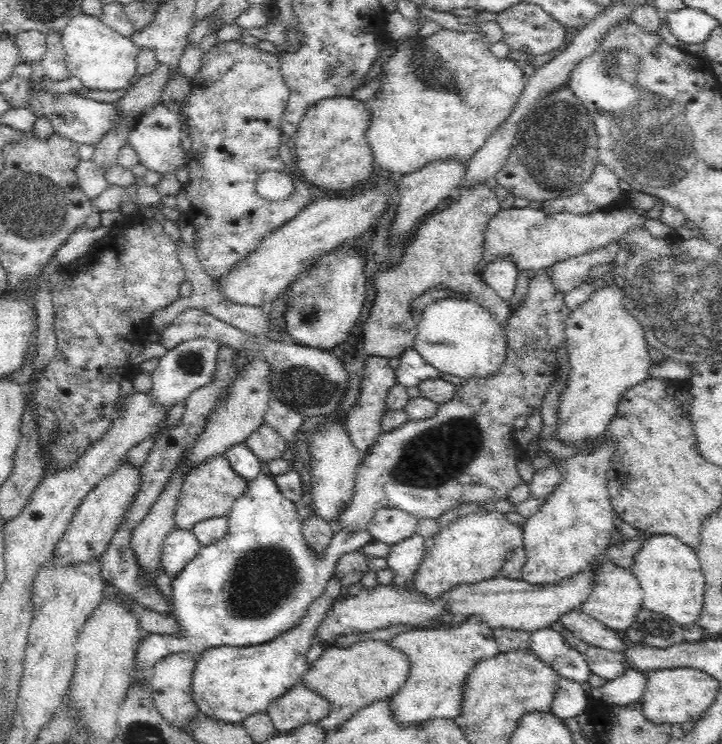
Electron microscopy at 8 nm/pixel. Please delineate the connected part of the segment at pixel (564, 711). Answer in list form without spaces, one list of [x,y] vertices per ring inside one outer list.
[[[563,676],[557,678],[557,693],[554,694],[550,711],[560,717],[562,722],[584,713],[588,704],[588,697],[580,685],[580,683]]]

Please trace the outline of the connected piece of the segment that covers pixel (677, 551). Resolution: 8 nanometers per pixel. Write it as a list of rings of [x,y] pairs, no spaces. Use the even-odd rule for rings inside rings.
[[[671,534],[648,537],[642,541],[641,547],[640,552],[634,554],[634,566],[630,571],[637,578],[643,590],[642,607],[657,613],[664,612],[667,617],[672,618],[681,627],[683,625],[692,626],[701,613],[705,590],[705,578],[701,571],[697,551]]]

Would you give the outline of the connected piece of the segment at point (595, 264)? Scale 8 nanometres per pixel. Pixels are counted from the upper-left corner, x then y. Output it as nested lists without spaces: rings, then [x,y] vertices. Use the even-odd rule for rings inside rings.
[[[616,241],[610,242],[608,246],[598,248],[594,252],[557,262],[547,269],[547,272],[558,290],[570,292],[576,286],[586,282],[590,274],[604,270],[606,264],[612,264],[618,250],[620,247]]]

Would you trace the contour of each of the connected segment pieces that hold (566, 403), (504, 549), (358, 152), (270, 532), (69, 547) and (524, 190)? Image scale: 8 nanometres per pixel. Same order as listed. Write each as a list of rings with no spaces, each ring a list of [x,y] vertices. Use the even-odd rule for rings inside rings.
[[[601,283],[593,287],[588,300],[568,315],[565,322],[565,335],[570,371],[568,380],[565,380],[566,387],[559,396],[558,422],[556,422],[553,439],[584,449],[587,441],[607,433],[607,428],[618,410],[618,402],[622,394],[648,378],[653,361],[648,355],[649,345],[645,341],[641,323],[625,309],[623,291],[615,284]]]
[[[494,508],[494,512],[484,514],[484,516],[471,513],[470,516],[458,517],[456,522],[452,521],[452,524],[448,525],[448,528],[444,527],[440,530],[434,536],[432,548],[425,552],[422,562],[413,574],[412,589],[418,594],[425,594],[426,598],[436,599],[446,594],[448,590],[452,590],[454,586],[484,582],[496,577],[514,550],[523,546],[523,528],[510,524],[500,512],[496,512],[496,509],[498,508]]]
[[[354,97],[325,98],[310,106],[298,126],[294,136],[295,168],[307,184],[322,190],[350,190],[368,182],[373,171],[373,154],[366,141],[366,128],[370,126],[370,107]]]
[[[264,474],[258,475],[259,476],[253,482],[248,483],[246,493],[234,502],[232,510],[227,516],[229,528],[226,531],[226,534],[220,538],[220,540],[202,547],[196,558],[194,558],[180,574],[176,574],[173,578],[171,586],[171,604],[173,605],[173,617],[176,619],[177,624],[179,624],[179,631],[173,635],[149,634],[144,640],[141,640],[135,656],[135,668],[137,670],[150,671],[161,658],[172,653],[184,653],[188,652],[188,650],[190,650],[190,652],[203,653],[205,650],[218,648],[218,646],[228,645],[240,648],[261,645],[265,642],[273,641],[274,638],[280,636],[280,634],[294,628],[311,608],[314,599],[322,596],[322,592],[324,592],[328,580],[334,575],[333,571],[336,568],[336,564],[338,564],[338,560],[340,560],[340,556],[353,551],[358,551],[360,548],[363,548],[363,546],[373,541],[373,537],[368,530],[347,532],[347,530],[340,529],[337,532],[334,531],[330,544],[326,546],[324,554],[322,554],[322,556],[317,556],[317,554],[311,550],[311,547],[308,546],[308,543],[306,543],[306,539],[304,539],[304,535],[302,534],[301,521],[298,517],[298,512],[296,511],[298,505],[282,497],[281,492],[278,491],[278,487],[276,487],[276,483],[274,483],[274,476]]]
[[[124,458],[119,468],[104,478],[80,503],[62,538],[56,543],[54,556],[64,564],[91,562],[106,550],[110,540],[133,504],[140,482],[142,467],[134,467]]]
[[[566,86],[558,87],[541,98],[518,124],[513,137],[509,157],[495,178],[497,185],[506,188],[515,198],[537,202],[572,196],[590,178],[594,165],[600,162],[597,153],[599,134],[595,131],[595,122],[574,91]]]

